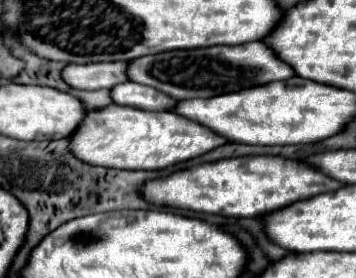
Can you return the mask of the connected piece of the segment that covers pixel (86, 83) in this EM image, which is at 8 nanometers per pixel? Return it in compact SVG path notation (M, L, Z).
M103 62L87 66L67 64L63 68L63 80L67 80L69 86L77 90L109 90L121 82L127 82L125 68L127 62Z

